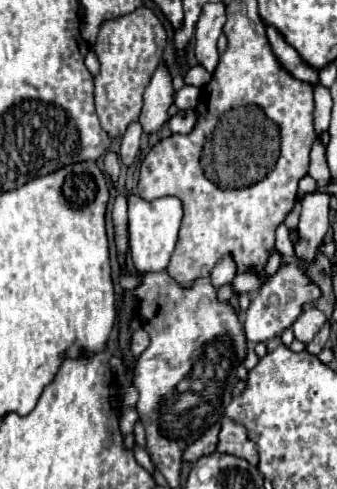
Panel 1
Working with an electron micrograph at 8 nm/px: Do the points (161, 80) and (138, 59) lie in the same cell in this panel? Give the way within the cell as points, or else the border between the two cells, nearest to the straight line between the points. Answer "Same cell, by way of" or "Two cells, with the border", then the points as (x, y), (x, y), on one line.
Two cells, with the border (139, 122), (139, 116), (143, 109), (143, 94), (155, 70), (161, 64)

